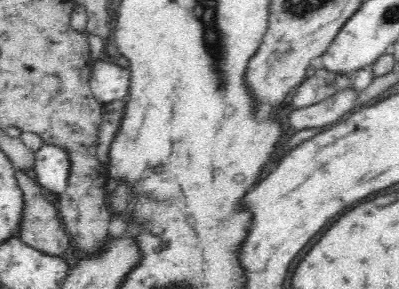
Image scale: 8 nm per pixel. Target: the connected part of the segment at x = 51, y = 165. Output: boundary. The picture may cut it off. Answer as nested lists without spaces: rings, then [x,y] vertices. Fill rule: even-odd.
[[[43,143],[35,155],[36,181],[47,192],[63,193],[71,170],[69,151],[57,143]]]

